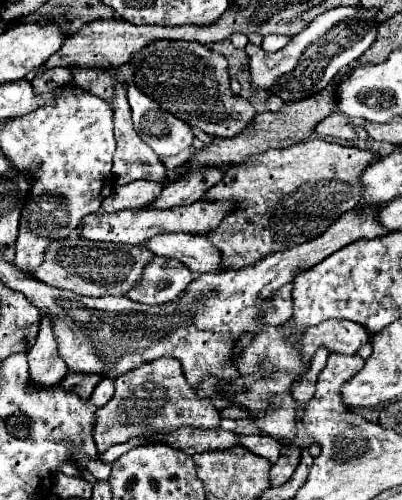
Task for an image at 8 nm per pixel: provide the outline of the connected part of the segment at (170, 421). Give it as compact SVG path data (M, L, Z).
M160 357L152 363L146 363L134 371L128 371L124 375L120 375L116 381L116 391L112 395L112 399L96 409L96 425L92 429L92 437L94 437L94 443L98 447L98 453L106 453L112 445L116 443L124 443L128 439L134 439L134 437L144 437L148 431L152 433L174 433L176 429L188 425L188 427L202 427L202 429L214 429L214 427L220 427L220 413L218 409L212 405L212 401L208 397L200 397L196 393L196 389L192 389L186 381L186 377L182 375L182 367L176 359L172 357Z

